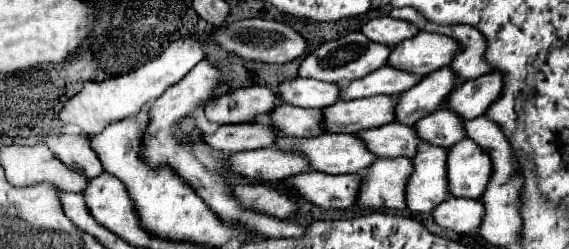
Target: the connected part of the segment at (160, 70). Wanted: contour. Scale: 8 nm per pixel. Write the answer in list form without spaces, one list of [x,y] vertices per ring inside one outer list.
[[[195,37],[179,39],[179,41],[171,43],[157,59],[137,67],[131,73],[117,75],[117,77],[105,79],[101,83],[91,83],[91,81],[85,83],[83,89],[63,105],[59,119],[63,123],[77,125],[81,135],[93,137],[93,135],[101,133],[103,127],[107,127],[109,123],[137,115],[137,111],[141,111],[145,107],[145,103],[153,103],[153,99],[161,97],[161,93],[165,89],[175,85],[177,79],[183,79],[183,75],[187,75],[203,57],[205,57],[203,47]]]

